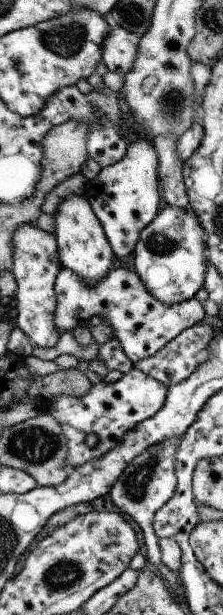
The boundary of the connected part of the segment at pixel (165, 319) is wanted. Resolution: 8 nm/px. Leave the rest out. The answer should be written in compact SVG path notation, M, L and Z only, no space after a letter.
M118 264L95 287L87 287L72 271L62 267L54 288L57 293L55 325L61 333L84 325L93 316L100 316L112 327L124 354L133 365L152 357L182 331L197 325L206 317L201 303L195 297L172 306L160 304L145 291L143 282L134 271Z

